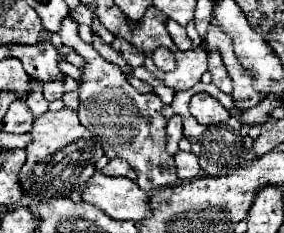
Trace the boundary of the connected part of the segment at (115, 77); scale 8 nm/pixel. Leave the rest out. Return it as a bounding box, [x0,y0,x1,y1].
[58,17,178,191]

